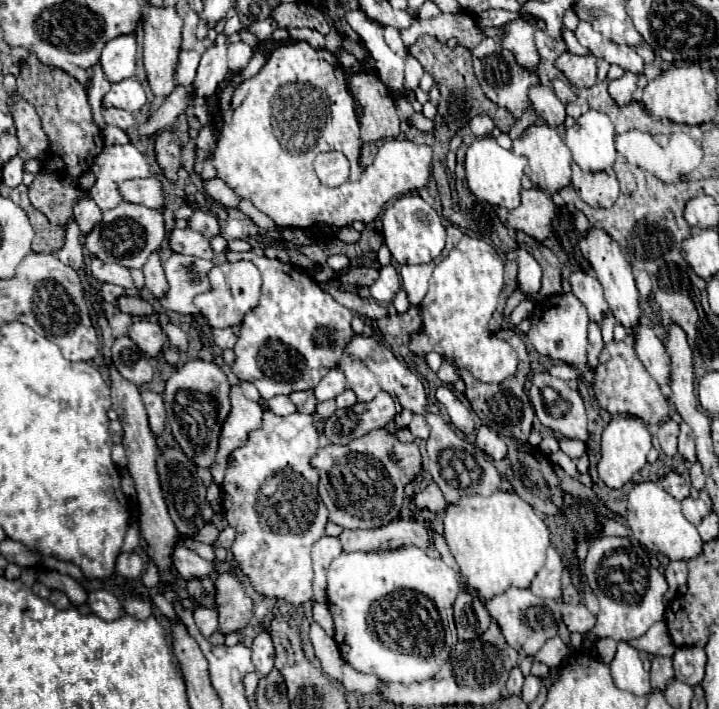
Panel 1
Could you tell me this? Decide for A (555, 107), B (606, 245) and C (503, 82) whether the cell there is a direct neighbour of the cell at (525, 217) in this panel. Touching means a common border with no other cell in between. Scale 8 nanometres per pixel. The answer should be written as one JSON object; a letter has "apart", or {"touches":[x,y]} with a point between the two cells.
{"A":"apart","B":"apart","C":"apart"}

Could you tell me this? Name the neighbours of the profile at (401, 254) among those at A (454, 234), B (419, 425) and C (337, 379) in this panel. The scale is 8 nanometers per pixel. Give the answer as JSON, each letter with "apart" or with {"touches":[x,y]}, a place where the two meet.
{"A":{"touches":[445,241]},"B":"apart","C":"apart"}

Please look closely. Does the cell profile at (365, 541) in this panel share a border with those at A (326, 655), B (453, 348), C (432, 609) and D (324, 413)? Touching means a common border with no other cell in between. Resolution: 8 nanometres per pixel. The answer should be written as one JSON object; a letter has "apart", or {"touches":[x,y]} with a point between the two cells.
{"A":"apart","B":"apart","C":{"touches":[384,551]},"D":"apart"}

